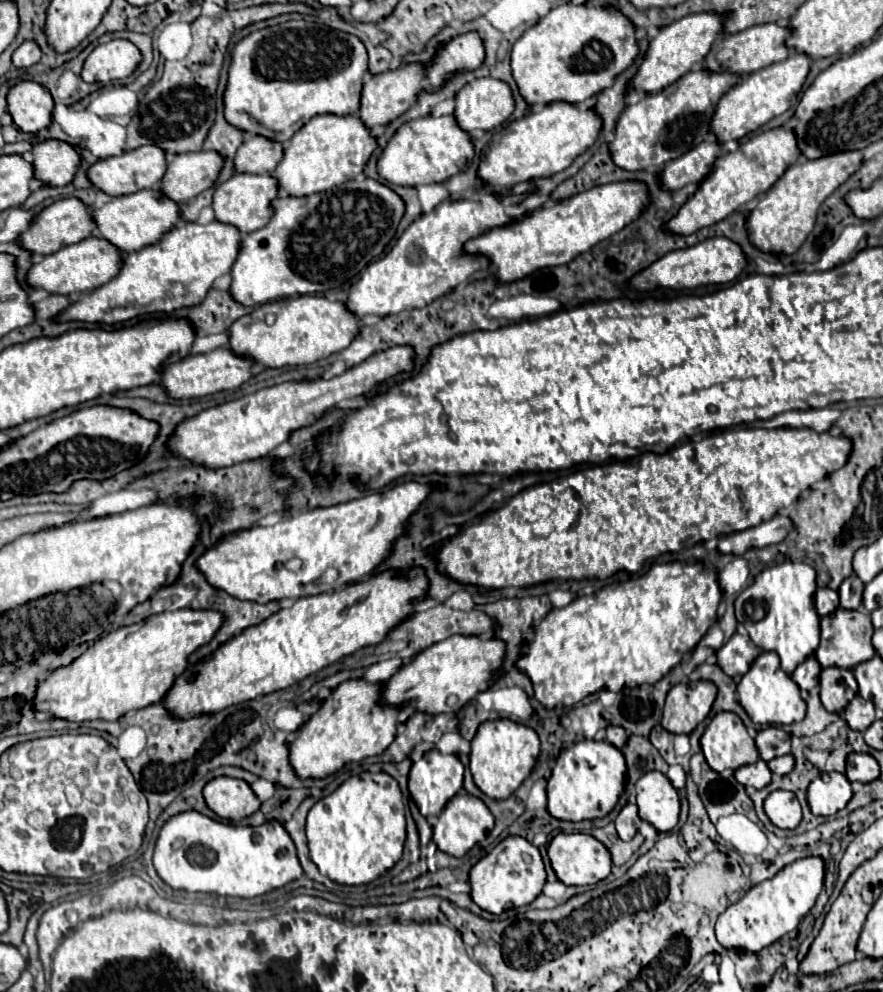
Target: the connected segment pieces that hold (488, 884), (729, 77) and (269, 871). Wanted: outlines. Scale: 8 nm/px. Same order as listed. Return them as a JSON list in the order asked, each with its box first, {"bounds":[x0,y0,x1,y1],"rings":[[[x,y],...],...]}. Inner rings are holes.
[{"bounds":[470,836,546,914],"rings":[[[508,836],[470,870],[470,896],[482,910],[490,914],[502,914],[510,908],[532,904],[542,892],[544,882],[546,870],[540,850],[522,836]]]},{"bounds":[608,70,740,170],"rings":[[[694,70],[666,86],[662,92],[648,94],[638,104],[628,106],[616,124],[614,142],[608,144],[614,164],[622,170],[660,168],[704,142],[716,102],[736,82],[740,82],[740,76],[730,72],[712,74],[706,70]]]},{"bounds":[154,812,302,898],"rings":[[[182,812],[172,816],[160,830],[158,842],[154,848],[154,868],[158,876],[172,888],[172,890],[186,890],[186,892],[212,892],[220,896],[236,896],[236,898],[254,898],[284,884],[298,880],[302,876],[302,866],[296,856],[296,846],[284,826],[276,820],[270,820],[258,828],[254,826],[230,826],[224,822],[216,822],[200,812]]]}]

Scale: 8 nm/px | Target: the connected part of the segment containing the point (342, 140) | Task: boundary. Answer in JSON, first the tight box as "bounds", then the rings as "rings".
{"bounds":[272,116,376,196],"rings":[[[314,116],[284,144],[284,156],[272,176],[280,194],[310,196],[358,178],[374,150],[376,140],[358,116]]]}

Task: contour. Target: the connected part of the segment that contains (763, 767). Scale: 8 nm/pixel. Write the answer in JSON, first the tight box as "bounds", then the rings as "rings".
{"bounds":[734,760,772,788],"rings":[[[758,760],[754,764],[748,764],[748,766],[740,766],[736,772],[734,772],[736,780],[744,786],[752,786],[752,788],[764,788],[770,784],[772,780],[772,770],[768,768],[768,764],[764,760]]]}

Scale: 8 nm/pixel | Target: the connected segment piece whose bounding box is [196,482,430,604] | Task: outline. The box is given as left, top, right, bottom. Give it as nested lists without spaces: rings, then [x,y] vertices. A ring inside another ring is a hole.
[[[404,482],[384,492],[374,492],[364,498],[328,506],[328,508],[314,508],[298,512],[286,520],[280,520],[274,526],[260,526],[250,530],[240,530],[236,534],[226,534],[214,546],[206,548],[206,552],[196,560],[196,568],[206,576],[208,584],[228,592],[238,600],[254,600],[258,604],[266,604],[280,598],[306,598],[330,590],[338,590],[348,582],[366,578],[388,554],[392,542],[404,532],[404,522],[414,514],[420,502],[426,500],[430,494],[430,486],[418,482]],[[334,568],[338,570],[338,578],[332,584],[320,582],[322,574]]]

